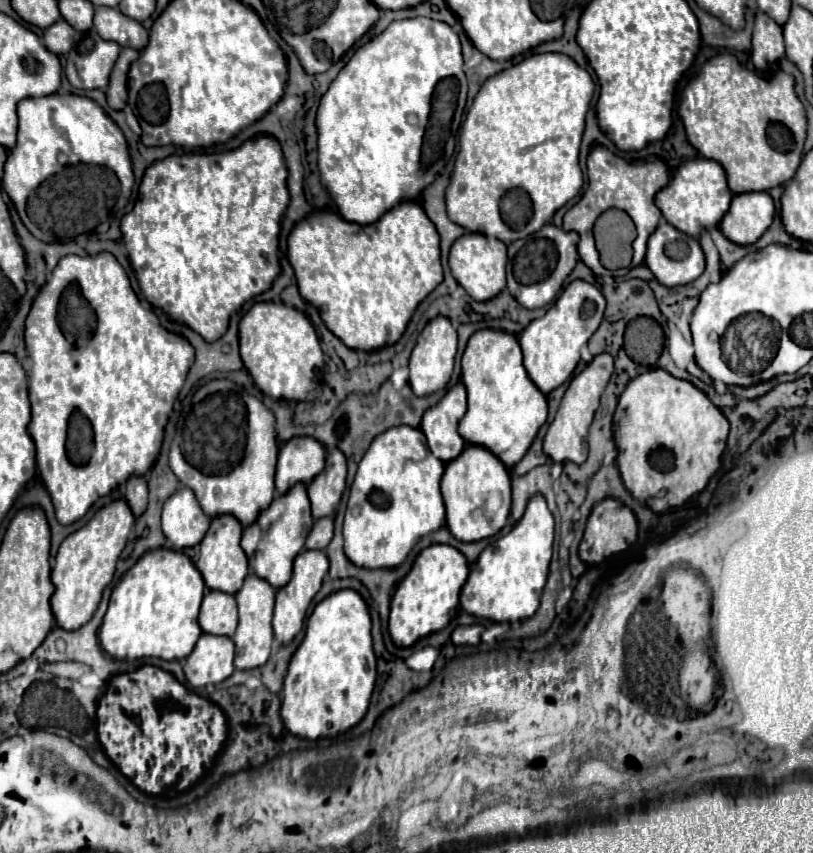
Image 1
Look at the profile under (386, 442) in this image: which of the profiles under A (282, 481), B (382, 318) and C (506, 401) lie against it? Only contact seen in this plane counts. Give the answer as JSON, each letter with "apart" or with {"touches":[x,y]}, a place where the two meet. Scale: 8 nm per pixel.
{"A":"apart","B":"apart","C":"apart"}

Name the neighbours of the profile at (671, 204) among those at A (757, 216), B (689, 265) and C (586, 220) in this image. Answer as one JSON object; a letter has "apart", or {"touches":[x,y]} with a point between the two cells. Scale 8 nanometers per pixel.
{"A":{"touches":[726,210]},"B":{"touches":[679,229]},"C":{"touches":[654,200]}}

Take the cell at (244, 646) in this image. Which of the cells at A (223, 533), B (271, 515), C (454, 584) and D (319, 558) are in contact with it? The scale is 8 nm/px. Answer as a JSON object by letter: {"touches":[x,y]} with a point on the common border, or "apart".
{"A":{"touches":[243,582]},"B":{"touches":[263,579]},"C":"apart","D":{"touches":[272,616]}}

